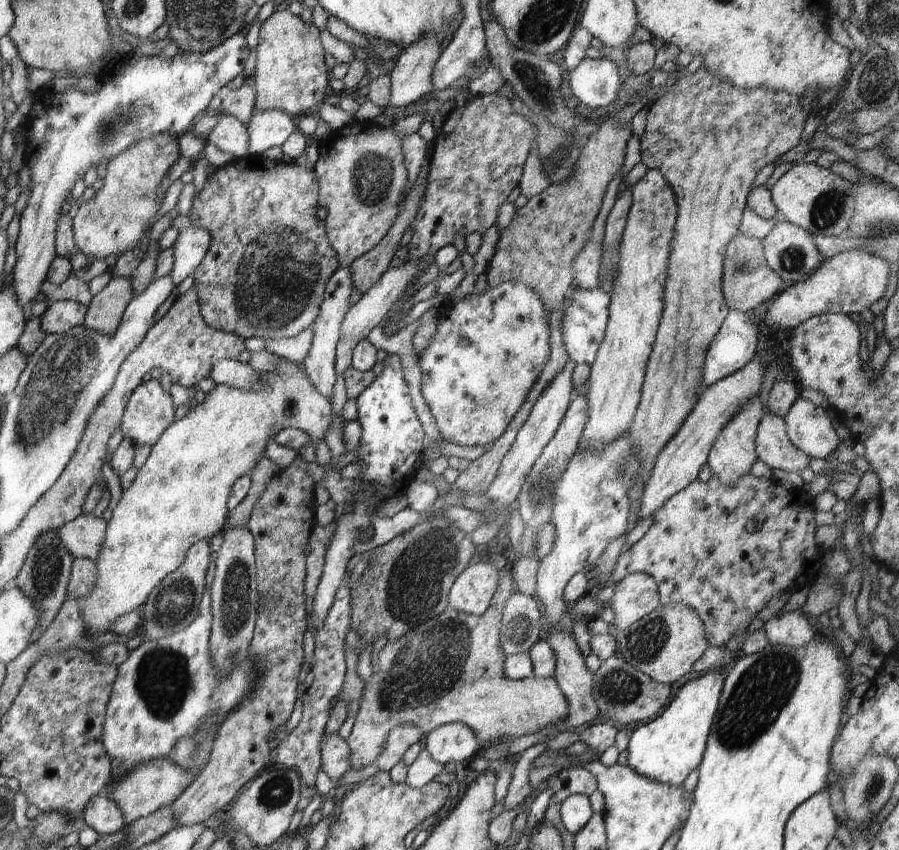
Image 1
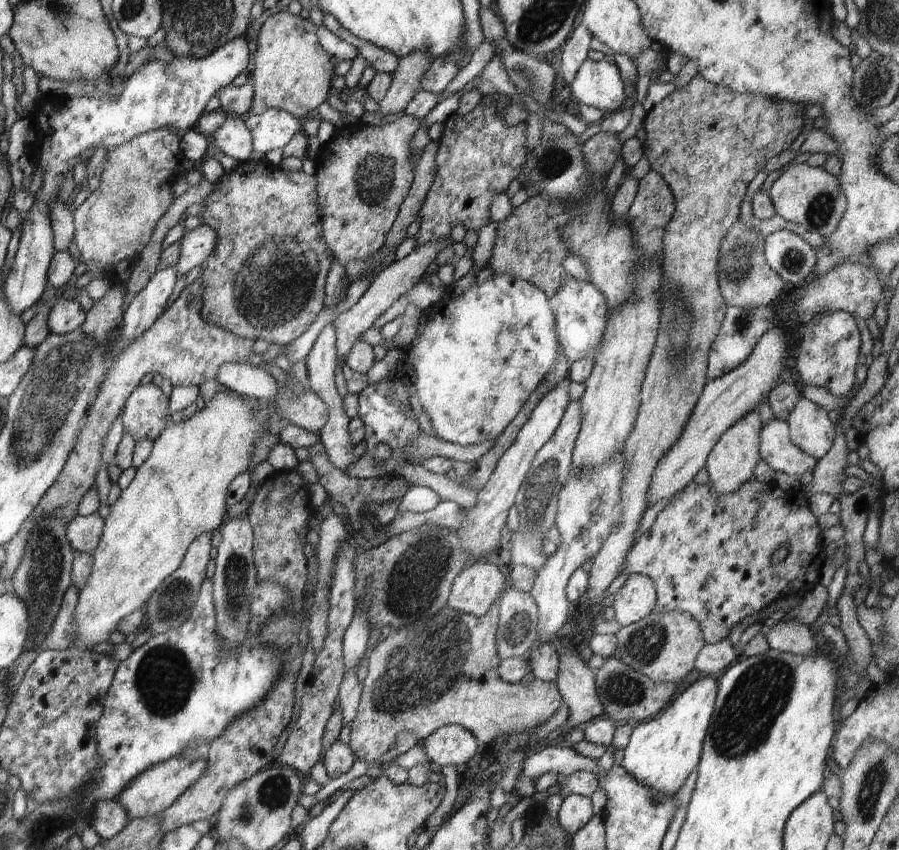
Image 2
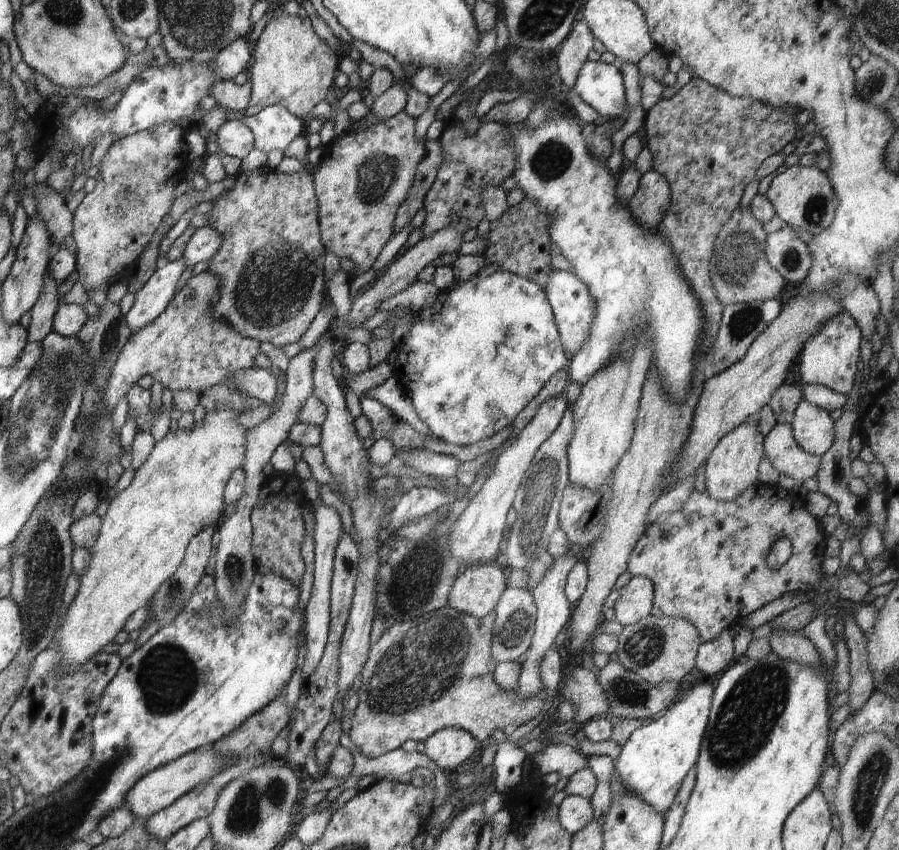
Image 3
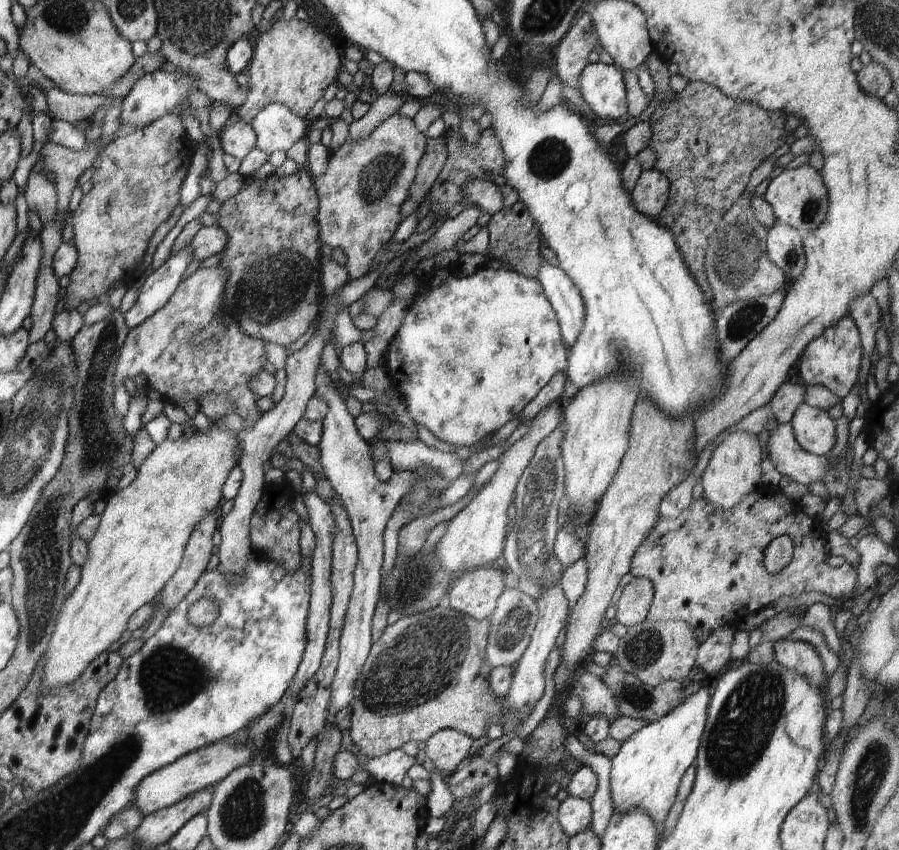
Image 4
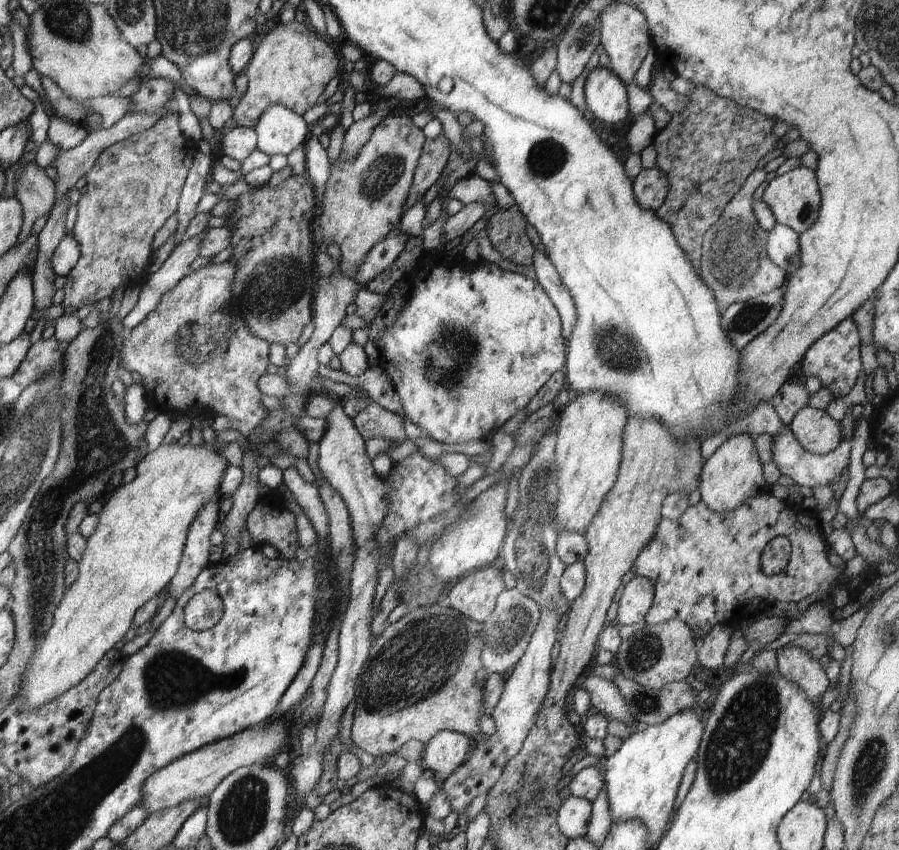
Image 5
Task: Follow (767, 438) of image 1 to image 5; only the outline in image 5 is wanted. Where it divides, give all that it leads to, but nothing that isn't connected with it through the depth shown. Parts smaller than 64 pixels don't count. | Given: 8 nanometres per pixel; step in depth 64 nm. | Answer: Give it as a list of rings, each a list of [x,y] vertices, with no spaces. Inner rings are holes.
[[[789,426],[782,428],[782,434],[774,436],[774,446],[772,448],[772,460],[780,469],[782,475],[786,475],[794,480],[795,485],[804,486],[811,489],[816,487],[829,486],[834,482],[836,476],[841,476],[842,471],[850,464],[850,440],[845,438],[840,442],[838,448],[826,455],[812,455],[806,452],[794,438]]]

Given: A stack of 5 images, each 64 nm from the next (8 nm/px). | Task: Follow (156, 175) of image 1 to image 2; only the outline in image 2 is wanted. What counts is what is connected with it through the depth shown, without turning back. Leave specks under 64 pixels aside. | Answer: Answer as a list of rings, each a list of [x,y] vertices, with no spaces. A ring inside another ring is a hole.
[[[161,128],[142,133],[105,156],[102,162],[104,171],[99,177],[100,186],[73,212],[73,241],[80,250],[81,261],[88,265],[87,272],[96,272],[93,279],[108,273],[113,274],[116,264],[125,258],[136,258],[156,232],[158,219],[173,202],[172,185],[178,178],[176,168],[180,166],[183,158],[179,140],[180,133],[169,128]]]

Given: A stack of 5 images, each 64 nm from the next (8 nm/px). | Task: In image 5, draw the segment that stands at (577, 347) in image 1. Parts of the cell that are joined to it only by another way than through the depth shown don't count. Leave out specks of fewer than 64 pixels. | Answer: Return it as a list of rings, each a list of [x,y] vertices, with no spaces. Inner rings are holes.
[[[534,250],[534,270],[537,282],[542,286],[546,295],[552,300],[561,319],[561,332],[563,338],[568,340],[572,334],[572,328],[576,324],[576,308],[574,300],[568,288],[562,284],[558,272],[552,266],[548,256],[542,251]]]

